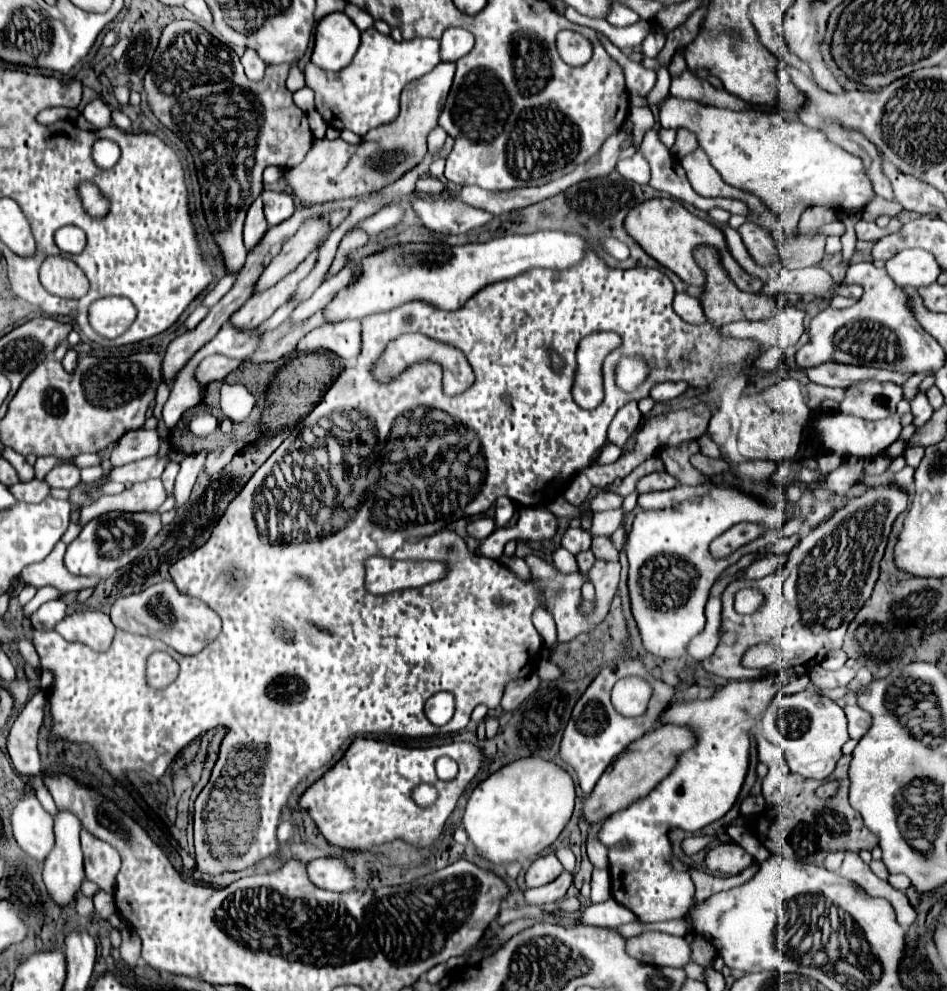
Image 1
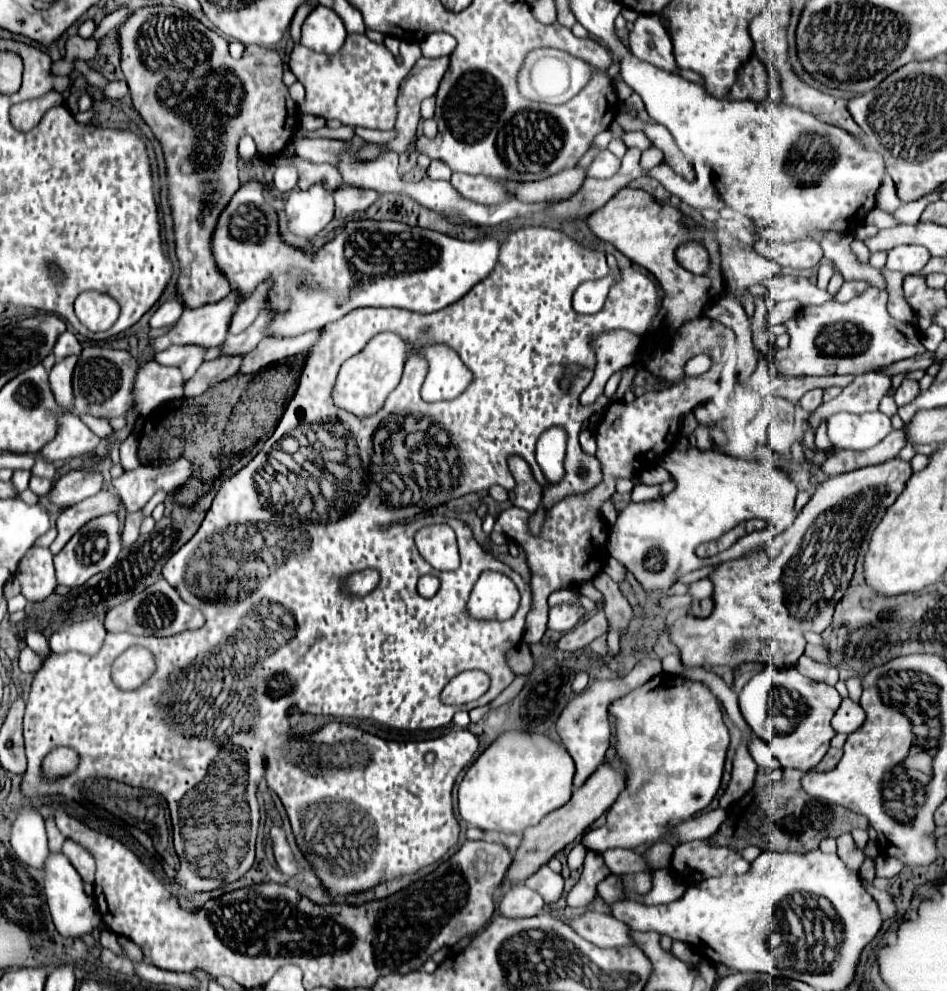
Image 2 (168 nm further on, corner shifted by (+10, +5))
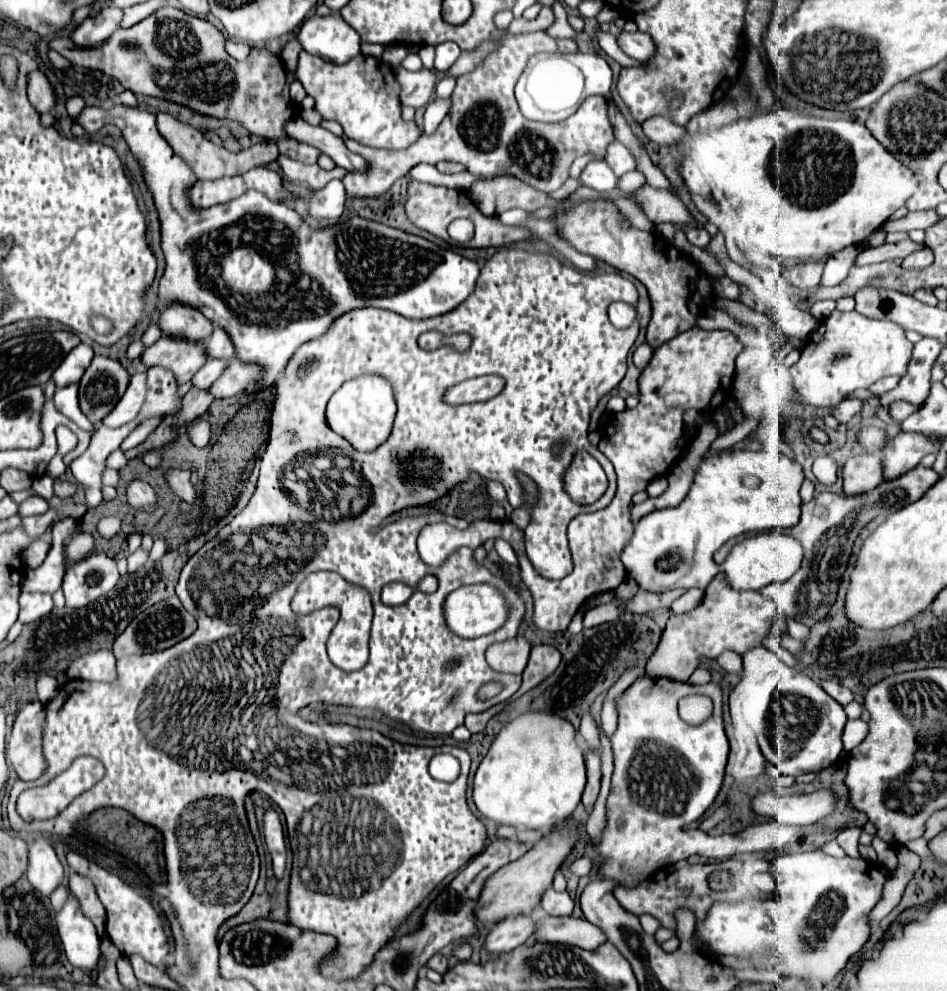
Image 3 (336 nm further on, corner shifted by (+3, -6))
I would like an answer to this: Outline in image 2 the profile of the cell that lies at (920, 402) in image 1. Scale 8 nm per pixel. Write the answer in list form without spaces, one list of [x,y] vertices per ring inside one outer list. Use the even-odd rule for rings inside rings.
[[[903,380],[901,386],[895,390],[893,398],[895,398],[897,406],[903,406],[903,404],[911,402],[917,394],[919,394],[919,382],[917,380]]]

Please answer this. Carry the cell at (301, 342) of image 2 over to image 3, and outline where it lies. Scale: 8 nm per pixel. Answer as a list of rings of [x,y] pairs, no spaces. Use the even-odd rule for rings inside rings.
[[[232,361],[230,369],[222,373],[222,377],[210,387],[216,399],[222,397],[234,397],[244,393],[246,389],[252,389],[264,375],[262,365],[258,363],[244,363],[244,361]]]

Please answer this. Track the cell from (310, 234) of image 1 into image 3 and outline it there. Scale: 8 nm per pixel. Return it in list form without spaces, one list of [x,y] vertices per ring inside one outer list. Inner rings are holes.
[[[334,179],[324,189],[314,191],[308,199],[308,215],[320,221],[322,227],[336,225],[344,211],[344,185]]]

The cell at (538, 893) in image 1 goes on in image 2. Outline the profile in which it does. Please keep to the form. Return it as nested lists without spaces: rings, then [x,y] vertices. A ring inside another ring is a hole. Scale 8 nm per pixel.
[[[519,884],[519,886],[513,886],[503,896],[499,904],[499,914],[505,918],[529,918],[529,916],[537,916],[543,910],[543,906],[545,902],[537,892]]]

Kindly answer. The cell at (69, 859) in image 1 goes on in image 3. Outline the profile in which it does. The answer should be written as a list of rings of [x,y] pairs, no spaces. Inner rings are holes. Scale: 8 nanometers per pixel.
[[[72,893],[68,895],[64,907],[56,913],[56,927],[58,927],[58,935],[62,939],[68,961],[80,969],[94,969],[98,965],[98,959],[100,959],[100,939],[96,935],[94,923],[90,921],[90,917],[84,915],[78,899]]]

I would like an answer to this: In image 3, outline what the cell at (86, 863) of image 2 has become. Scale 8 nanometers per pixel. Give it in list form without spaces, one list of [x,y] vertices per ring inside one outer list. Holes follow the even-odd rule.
[[[70,871],[68,887],[78,897],[84,913],[90,915],[90,919],[94,921],[96,931],[98,931],[98,935],[102,939],[106,935],[106,927],[104,927],[104,923],[106,923],[106,909],[104,909],[104,905],[98,899],[98,893],[96,893],[94,883],[86,875],[80,875],[76,871]]]

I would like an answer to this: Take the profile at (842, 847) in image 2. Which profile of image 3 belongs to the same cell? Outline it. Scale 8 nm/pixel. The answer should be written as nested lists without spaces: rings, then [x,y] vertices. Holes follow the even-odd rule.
[[[850,827],[850,829],[844,829],[844,831],[836,837],[838,845],[840,845],[840,847],[846,851],[846,855],[852,857],[852,859],[862,859],[862,857],[860,857],[860,851],[858,851],[858,837],[860,837],[860,833],[862,833],[862,829]]]

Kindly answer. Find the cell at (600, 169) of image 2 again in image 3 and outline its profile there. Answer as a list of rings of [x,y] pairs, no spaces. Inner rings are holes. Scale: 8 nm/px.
[[[592,161],[580,175],[582,185],[596,191],[612,191],[616,187],[616,175],[606,161]]]

